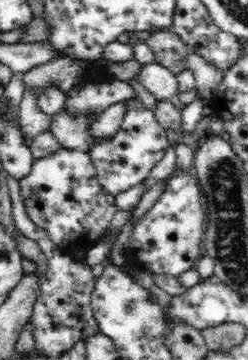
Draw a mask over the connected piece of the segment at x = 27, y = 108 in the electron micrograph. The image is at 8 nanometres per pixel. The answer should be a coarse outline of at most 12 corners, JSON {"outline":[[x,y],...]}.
{"outline":[[25,89],[18,110],[28,148],[49,131],[52,115],[39,109],[35,91]]}

